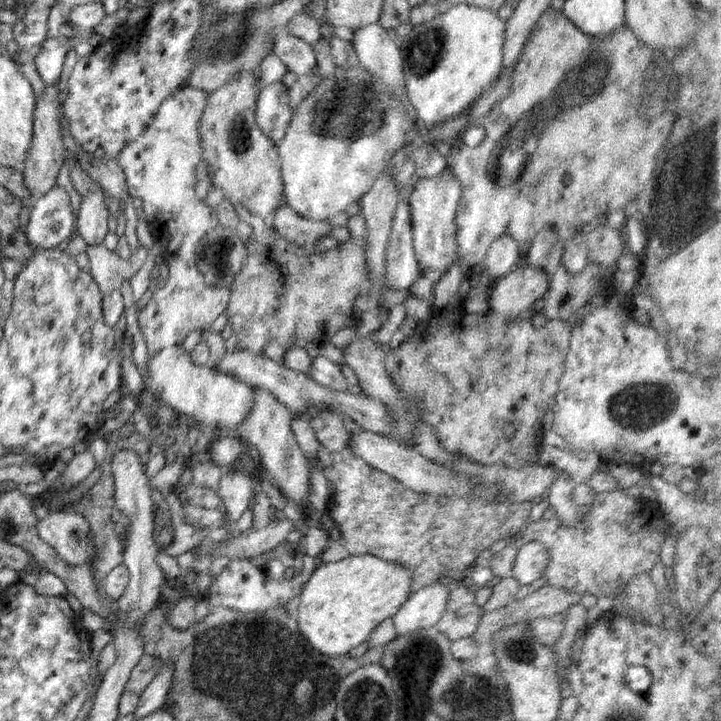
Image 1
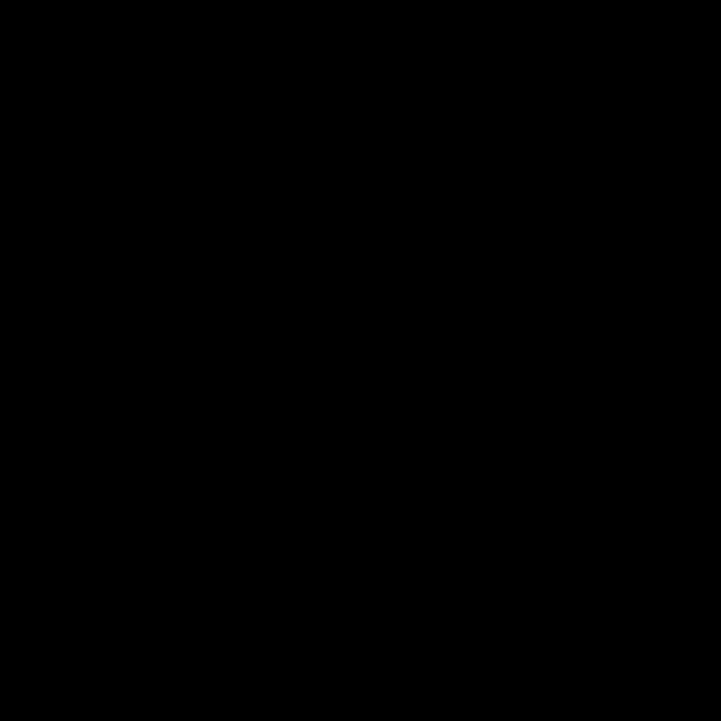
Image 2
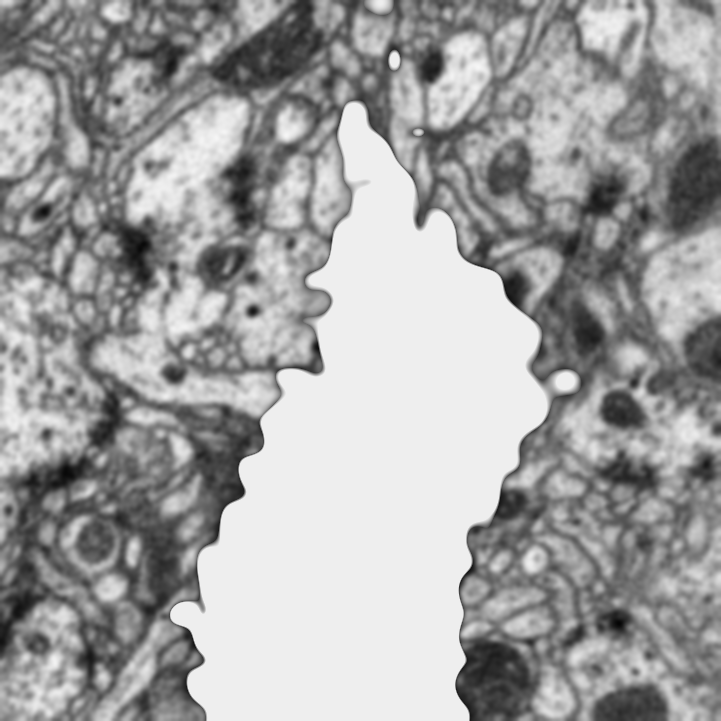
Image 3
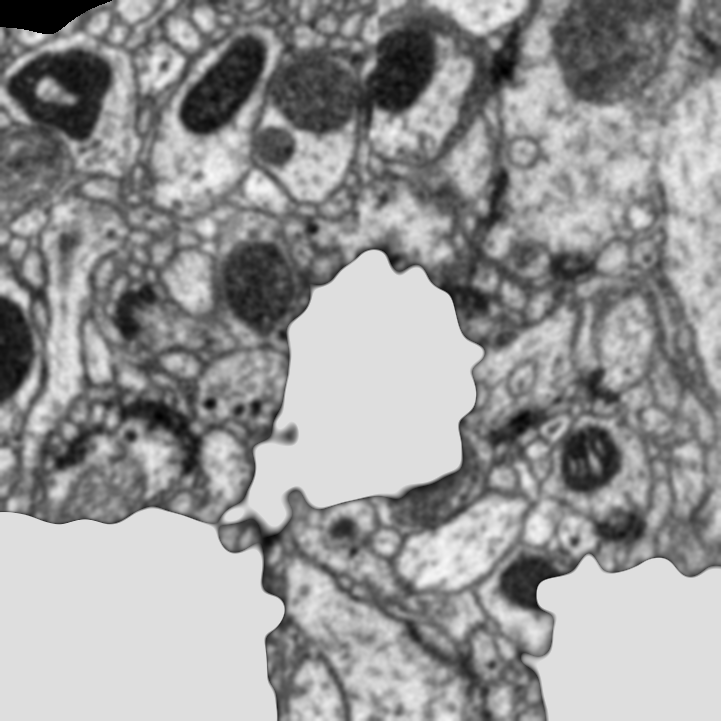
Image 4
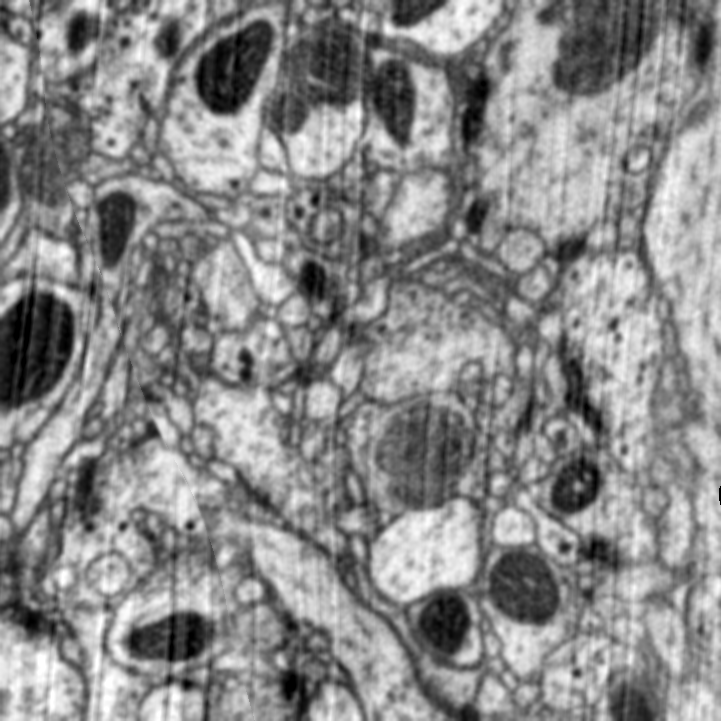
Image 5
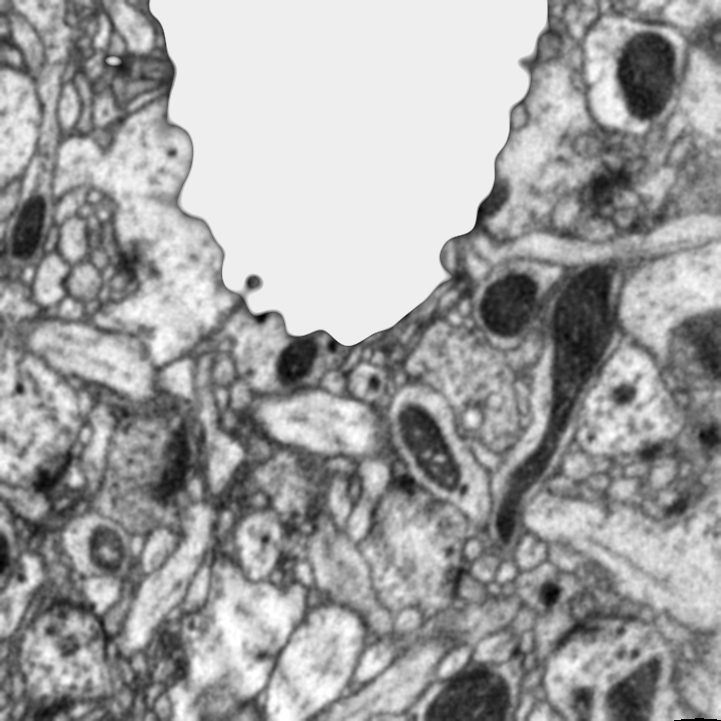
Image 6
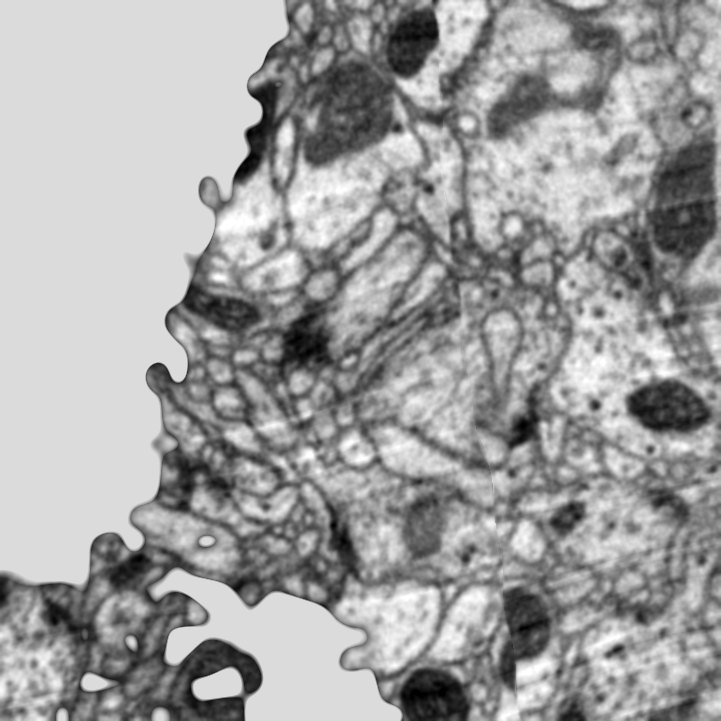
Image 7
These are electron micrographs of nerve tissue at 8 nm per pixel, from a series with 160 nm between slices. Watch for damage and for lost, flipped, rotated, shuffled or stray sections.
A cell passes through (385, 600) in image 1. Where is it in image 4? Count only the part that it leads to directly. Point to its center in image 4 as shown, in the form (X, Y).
(441, 560)

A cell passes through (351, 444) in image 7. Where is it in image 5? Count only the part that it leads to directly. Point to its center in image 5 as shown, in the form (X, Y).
(322, 400)

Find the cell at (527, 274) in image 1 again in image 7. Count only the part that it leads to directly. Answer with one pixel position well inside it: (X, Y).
(543, 275)

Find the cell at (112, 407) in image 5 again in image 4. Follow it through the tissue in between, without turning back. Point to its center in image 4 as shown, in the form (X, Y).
(99, 358)

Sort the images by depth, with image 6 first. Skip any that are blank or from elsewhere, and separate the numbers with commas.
6, 3, 1, 7, 5, 4

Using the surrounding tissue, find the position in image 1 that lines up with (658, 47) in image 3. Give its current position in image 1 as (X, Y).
(660, 51)

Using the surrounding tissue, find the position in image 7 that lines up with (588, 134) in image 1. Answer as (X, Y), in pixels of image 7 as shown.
(582, 131)

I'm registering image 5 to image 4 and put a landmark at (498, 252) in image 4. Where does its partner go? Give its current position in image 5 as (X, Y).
(492, 243)

